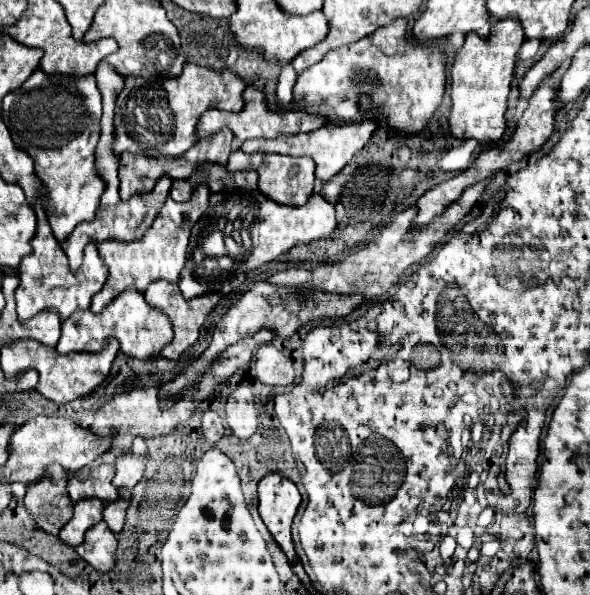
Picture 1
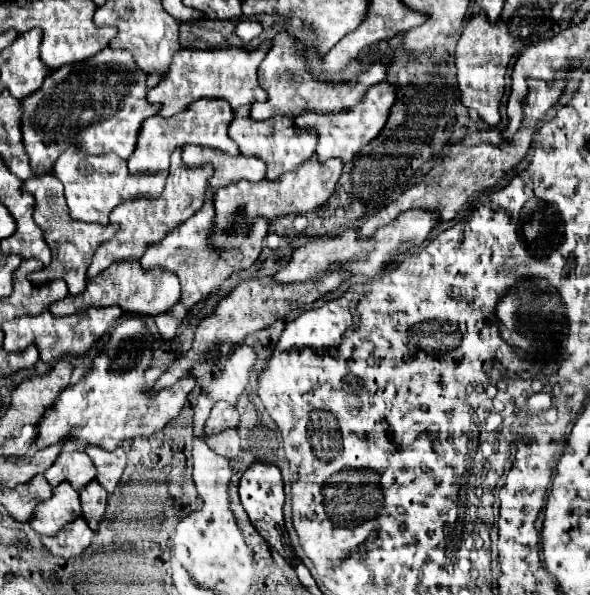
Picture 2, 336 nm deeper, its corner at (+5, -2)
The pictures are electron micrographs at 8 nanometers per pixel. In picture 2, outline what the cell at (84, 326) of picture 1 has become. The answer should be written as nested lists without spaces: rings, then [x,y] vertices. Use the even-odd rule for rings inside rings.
[[[116,262],[114,266],[106,268],[102,274],[98,274],[96,278],[88,278],[86,290],[82,294],[68,294],[66,298],[54,302],[50,306],[50,312],[54,316],[70,316],[74,312],[82,312],[90,306],[122,306],[124,312],[140,312],[140,314],[148,314],[148,316],[156,316],[166,312],[170,306],[174,306],[174,302],[180,298],[180,282],[176,278],[174,272],[162,270],[162,268],[154,268],[154,270],[144,270],[140,266],[140,262]]]

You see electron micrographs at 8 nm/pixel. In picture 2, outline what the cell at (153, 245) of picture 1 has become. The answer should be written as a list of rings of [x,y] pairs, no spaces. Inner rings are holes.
[[[182,148],[174,150],[166,188],[158,198],[144,198],[144,196],[130,198],[112,210],[110,222],[118,224],[118,232],[108,242],[104,242],[100,250],[96,250],[92,264],[88,268],[88,276],[90,278],[98,276],[102,270],[106,270],[112,262],[118,262],[118,260],[140,260],[140,256],[144,254],[146,242],[164,238],[168,230],[172,230],[174,226],[190,218],[202,206],[202,194],[206,192],[210,174],[212,174],[212,166],[190,168],[182,162]]]

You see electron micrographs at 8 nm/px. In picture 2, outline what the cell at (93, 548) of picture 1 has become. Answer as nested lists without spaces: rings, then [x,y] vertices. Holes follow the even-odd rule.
[[[76,518],[66,524],[56,536],[40,536],[40,542],[50,554],[68,560],[80,556],[90,546],[92,536],[94,532],[86,526],[86,522],[82,518]]]

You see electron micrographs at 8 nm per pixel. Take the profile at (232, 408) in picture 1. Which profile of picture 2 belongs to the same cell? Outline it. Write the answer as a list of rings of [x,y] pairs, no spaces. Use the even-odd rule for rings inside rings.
[[[216,402],[206,424],[204,424],[204,436],[210,436],[210,434],[218,434],[226,428],[234,428],[238,424],[238,418],[240,414],[236,412],[236,408],[228,402]]]

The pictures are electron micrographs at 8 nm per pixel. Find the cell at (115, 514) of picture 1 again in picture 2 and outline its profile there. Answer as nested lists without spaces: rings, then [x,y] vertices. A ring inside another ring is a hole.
[[[92,480],[88,486],[84,486],[80,490],[80,504],[82,504],[82,518],[86,520],[86,524],[96,532],[98,524],[104,516],[106,510],[106,498],[108,492],[102,490],[102,486],[98,486],[96,480]]]

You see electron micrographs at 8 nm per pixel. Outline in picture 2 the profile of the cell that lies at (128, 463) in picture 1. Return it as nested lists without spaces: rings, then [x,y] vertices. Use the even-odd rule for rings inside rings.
[[[86,446],[86,454],[96,466],[96,480],[106,488],[106,492],[114,492],[114,488],[120,484],[120,476],[126,466],[124,450],[116,448],[114,452],[108,452],[98,446]]]

